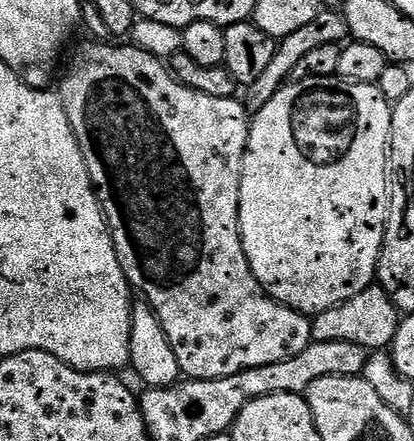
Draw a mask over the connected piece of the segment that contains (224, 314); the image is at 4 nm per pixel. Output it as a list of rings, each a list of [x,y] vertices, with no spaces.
[[[132,43],[93,44],[97,45],[85,45],[74,55],[73,62],[61,81],[59,96],[71,131],[75,131],[79,151],[83,151],[83,163],[87,163],[87,175],[91,179],[94,191],[97,192],[101,210],[105,212],[105,222],[109,225],[117,258],[123,267],[125,277],[136,292],[137,289],[141,292],[138,294],[153,308],[155,315],[159,315],[159,323],[163,323],[163,331],[167,331],[167,340],[175,350],[175,359],[179,359],[182,374],[194,381],[210,381],[235,375],[251,367],[267,367],[267,363],[283,363],[283,359],[295,359],[295,355],[299,355],[303,347],[314,341],[313,322],[306,314],[296,313],[291,307],[279,303],[265,292],[265,288],[257,282],[251,271],[241,242],[239,183],[251,124],[249,110],[237,97],[215,99],[215,95],[203,95],[203,91],[195,91],[179,83],[169,72],[162,58],[151,55],[146,49],[138,49]]]

